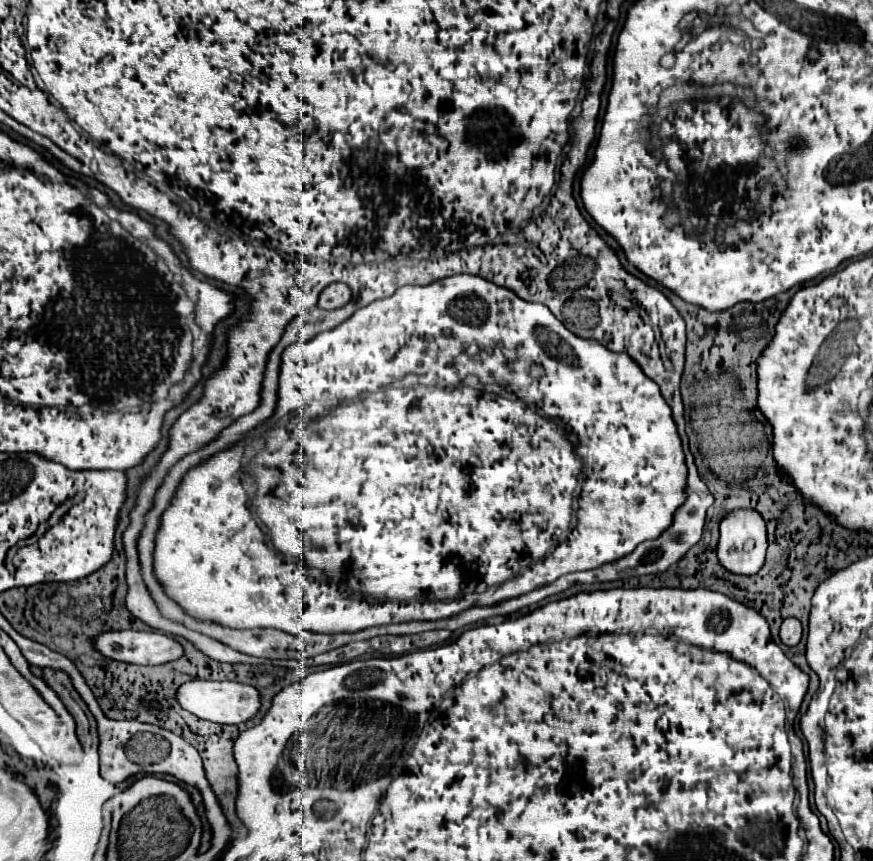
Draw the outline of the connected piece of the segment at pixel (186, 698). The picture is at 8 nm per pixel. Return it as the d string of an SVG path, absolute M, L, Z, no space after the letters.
M188 680L176 690L176 700L178 704L192 712L198 718L212 720L218 724L240 724L250 718L260 708L260 696L254 686L248 684L238 684L238 682L212 682L212 680Z

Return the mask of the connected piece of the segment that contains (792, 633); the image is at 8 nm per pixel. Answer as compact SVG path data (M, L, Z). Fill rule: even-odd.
M786 618L780 626L780 640L782 644L788 644L788 646L796 646L802 638L802 624L800 620L796 618Z

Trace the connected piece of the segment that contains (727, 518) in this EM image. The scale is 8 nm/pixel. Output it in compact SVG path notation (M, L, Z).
M736 508L724 514L720 522L720 542L718 542L718 560L720 564L734 572L734 574L756 574L762 564L764 564L764 554L766 554L766 524L764 518L756 514L756 510L746 510L746 508Z

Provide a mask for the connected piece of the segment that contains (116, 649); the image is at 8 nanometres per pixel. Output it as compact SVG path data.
M108 630L92 638L100 656L128 664L164 664L182 656L182 646L162 632Z

